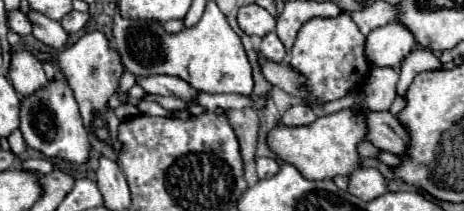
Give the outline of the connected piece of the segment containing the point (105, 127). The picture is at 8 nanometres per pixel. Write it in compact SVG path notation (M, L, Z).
M86 33L80 41L76 41L72 47L68 47L66 51L60 53L58 57L60 61L60 69L66 77L66 81L70 83L74 97L80 105L80 115L84 119L84 127L90 133L90 145L94 151L98 151L102 157L112 159L114 163L118 163L120 153L124 149L124 145L118 139L118 127L120 127L120 119L114 115L112 109L108 109L108 99L110 99L110 91L116 89L120 75L124 71L118 53L114 49L110 49L108 39L98 33Z

